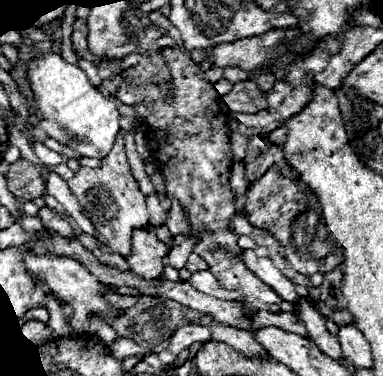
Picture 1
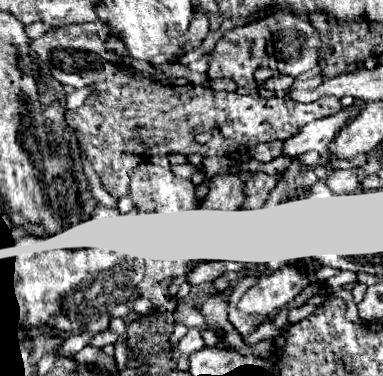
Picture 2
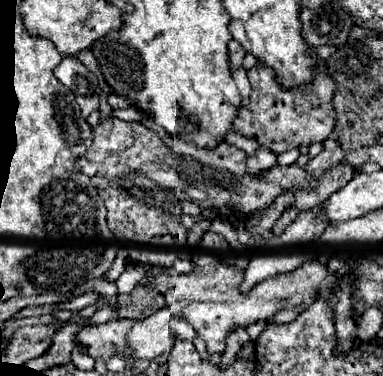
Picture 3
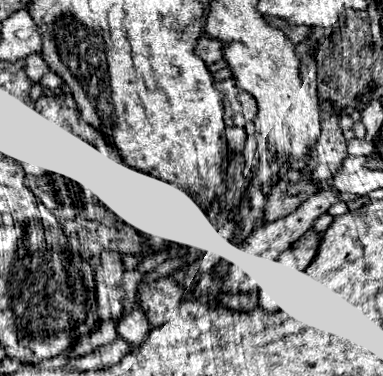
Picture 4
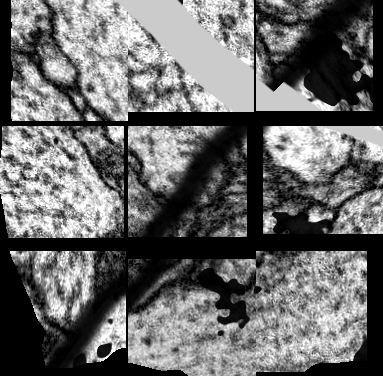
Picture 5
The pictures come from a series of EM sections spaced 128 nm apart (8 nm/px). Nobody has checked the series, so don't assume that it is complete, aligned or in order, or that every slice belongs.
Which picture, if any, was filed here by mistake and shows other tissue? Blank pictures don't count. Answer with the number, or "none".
none

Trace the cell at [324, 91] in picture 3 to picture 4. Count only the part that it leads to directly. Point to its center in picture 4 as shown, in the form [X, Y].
[241, 106]

